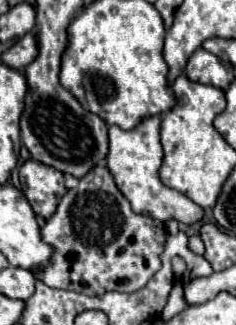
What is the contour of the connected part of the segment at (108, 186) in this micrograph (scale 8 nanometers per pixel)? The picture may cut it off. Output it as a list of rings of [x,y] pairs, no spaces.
[[[102,165],[94,167],[86,173],[74,189],[68,189],[66,195],[60,199],[56,213],[46,219],[40,229],[42,241],[48,243],[54,253],[48,265],[30,269],[38,281],[44,281],[48,287],[54,289],[70,289],[84,295],[104,295],[106,291],[138,291],[142,289],[148,279],[160,267],[160,253],[166,243],[166,227],[162,221],[140,217],[130,209],[128,199],[118,191],[110,171]]]

